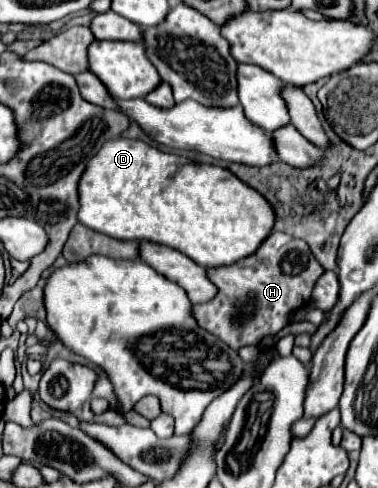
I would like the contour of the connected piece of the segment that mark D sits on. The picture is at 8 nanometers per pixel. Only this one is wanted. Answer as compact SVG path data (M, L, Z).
M123 137L111 139L93 159L89 159L89 167L85 167L85 175L81 175L79 193L81 207L77 219L81 225L117 239L145 239L169 245L201 267L231 265L249 257L273 231L275 221L273 207L263 199L263 195L245 185L231 171L215 165L199 165L187 157L165 153L143 141Z

